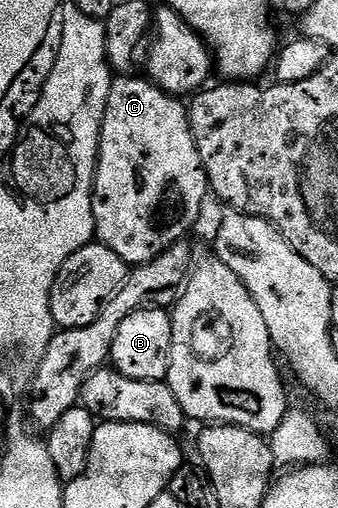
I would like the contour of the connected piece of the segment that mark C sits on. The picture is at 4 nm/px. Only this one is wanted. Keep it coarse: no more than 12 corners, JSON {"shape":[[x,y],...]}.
{"shape":[[112,78],[95,239],[128,265],[186,240],[207,174],[182,98]]}

